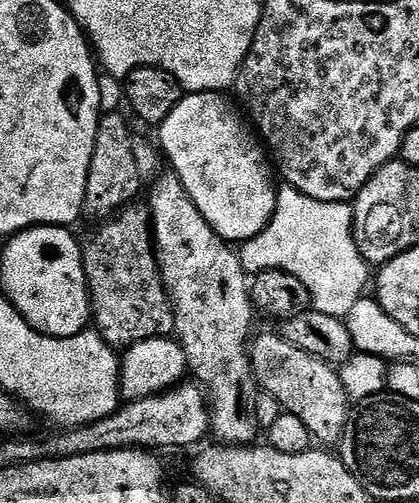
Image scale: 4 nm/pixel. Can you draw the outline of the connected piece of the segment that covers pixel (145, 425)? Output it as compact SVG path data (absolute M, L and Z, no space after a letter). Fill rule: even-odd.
M178 385L159 395L126 402L112 415L97 423L66 430L61 433L65 435L54 441L52 454L58 459L69 459L73 455L86 455L92 451L189 447L192 443L199 442L211 431L207 399L200 386L185 386Z

